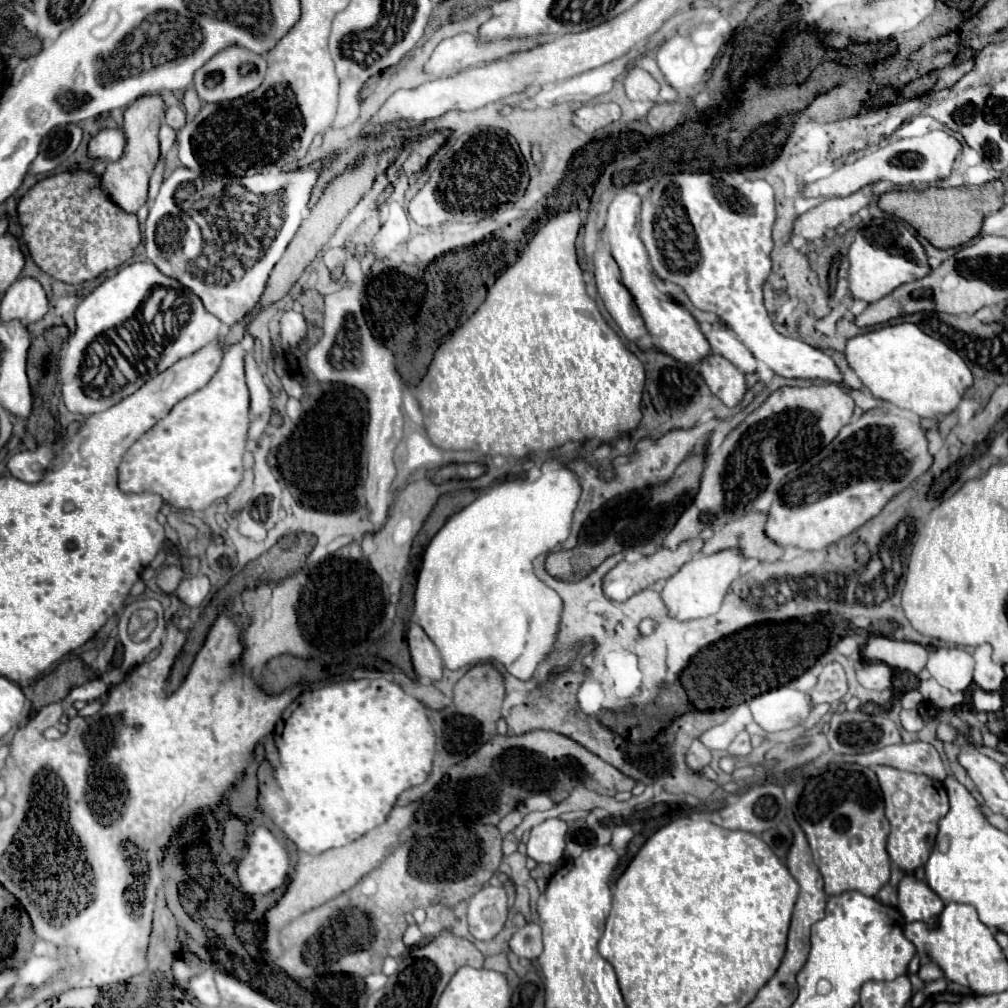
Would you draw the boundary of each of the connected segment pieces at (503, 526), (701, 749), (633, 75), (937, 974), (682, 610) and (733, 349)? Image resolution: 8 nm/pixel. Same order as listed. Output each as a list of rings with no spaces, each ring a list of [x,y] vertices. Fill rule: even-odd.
[[[547,461],[535,483],[515,479],[489,487],[471,505],[455,513],[433,537],[419,569],[413,619],[435,643],[447,669],[457,671],[491,661],[501,663],[513,677],[529,681],[535,667],[555,651],[563,599],[535,577],[531,561],[569,537],[579,493],[581,487],[575,473],[557,461]]]
[[[695,739],[693,745],[689,747],[687,751],[687,765],[693,769],[693,771],[701,771],[705,765],[711,763],[711,751],[699,741]]]
[[[633,65],[627,75],[625,75],[625,91],[629,99],[651,99],[655,101],[659,95],[659,83],[647,73],[643,71],[639,65]]]
[[[929,961],[929,963],[921,965],[921,969],[919,969],[919,977],[921,977],[925,983],[931,983],[931,981],[943,979],[945,973],[941,971],[941,967],[939,967],[935,961]]]
[[[727,549],[723,553],[715,555],[697,555],[693,561],[685,563],[663,587],[661,599],[669,611],[669,617],[677,621],[691,621],[699,617],[709,617],[719,611],[721,601],[731,585],[731,581],[737,577],[737,571],[745,559],[741,557],[739,549]]]
[[[713,325],[713,329],[709,333],[705,333],[705,337],[711,343],[713,353],[723,355],[735,367],[739,367],[743,373],[755,373],[757,371],[757,359],[729,329]]]

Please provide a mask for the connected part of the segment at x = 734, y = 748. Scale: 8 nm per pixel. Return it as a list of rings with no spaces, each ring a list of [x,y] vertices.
[[[741,731],[727,749],[727,753],[733,757],[747,757],[751,751],[753,751],[753,745],[751,745],[751,737],[747,731]]]

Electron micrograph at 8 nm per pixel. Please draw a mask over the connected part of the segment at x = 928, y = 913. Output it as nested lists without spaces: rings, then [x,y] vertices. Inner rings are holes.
[[[905,875],[899,883],[899,911],[905,921],[923,921],[929,927],[939,925],[939,915],[943,911],[943,901],[913,875]]]

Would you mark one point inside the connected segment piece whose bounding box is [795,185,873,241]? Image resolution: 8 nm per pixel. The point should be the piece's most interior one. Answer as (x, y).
(832, 212)

